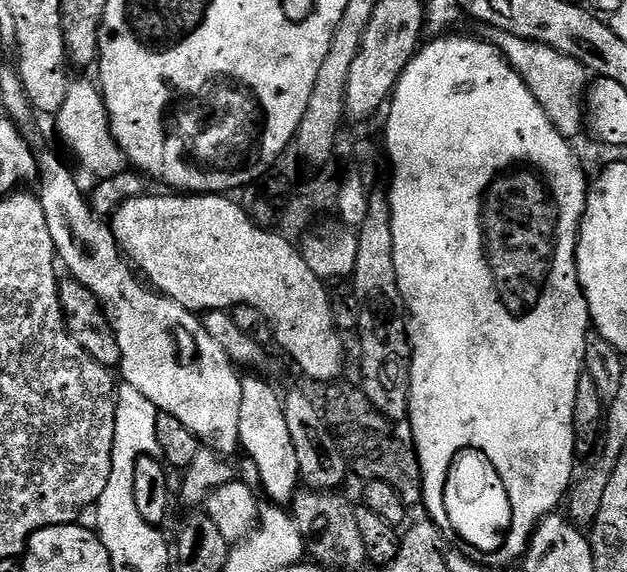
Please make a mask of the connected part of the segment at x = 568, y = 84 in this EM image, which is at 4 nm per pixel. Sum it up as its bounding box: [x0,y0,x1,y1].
[494,31,589,138]

